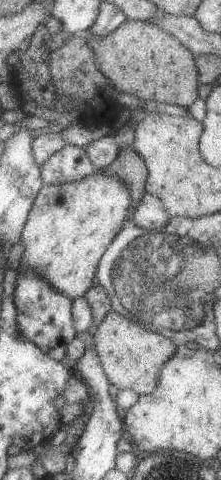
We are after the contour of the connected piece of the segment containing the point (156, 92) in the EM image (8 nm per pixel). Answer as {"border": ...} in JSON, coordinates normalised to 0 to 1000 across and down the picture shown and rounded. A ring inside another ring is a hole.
{"border":[[[579,40],[561,52],[489,71],[489,75],[443,75],[394,69],[398,92],[434,110],[434,121],[452,150],[493,163],[498,175],[534,190],[615,200],[643,213],[724,210],[774,219],[814,219],[837,227],[887,213],[896,204],[900,146],[869,110],[805,79],[778,75],[724,52],[679,44],[624,40]]]}

